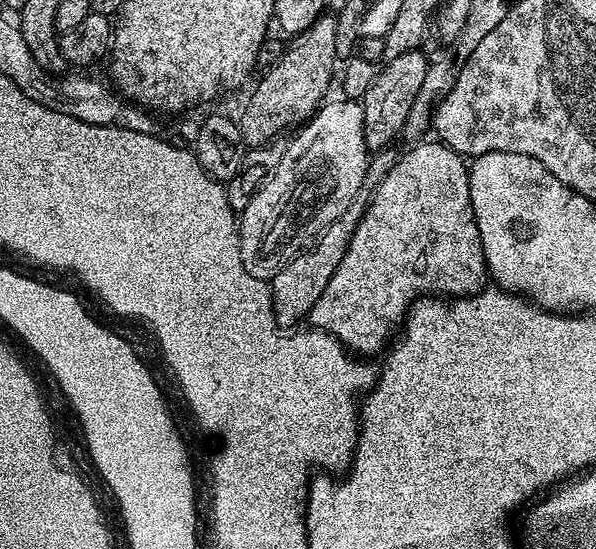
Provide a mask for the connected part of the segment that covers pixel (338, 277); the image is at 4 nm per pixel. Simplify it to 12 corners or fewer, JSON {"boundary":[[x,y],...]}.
{"boundary":[[360,217],[309,321],[352,354],[388,348],[411,303],[488,281],[481,231],[423,225],[423,271],[367,271]]}

